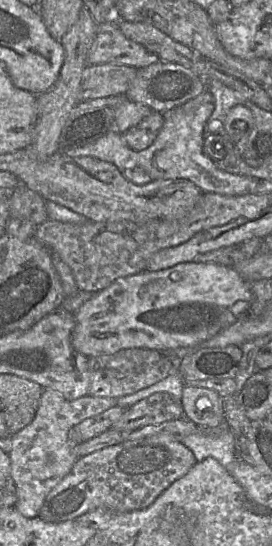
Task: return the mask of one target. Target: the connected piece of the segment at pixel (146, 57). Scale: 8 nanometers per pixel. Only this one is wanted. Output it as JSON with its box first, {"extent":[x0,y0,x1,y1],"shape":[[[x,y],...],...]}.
{"extent":[87,21,159,69],"shape":[[[115,21],[98,25],[95,40],[87,56],[87,65],[114,64],[140,69],[159,60],[157,54],[126,38]]]}

